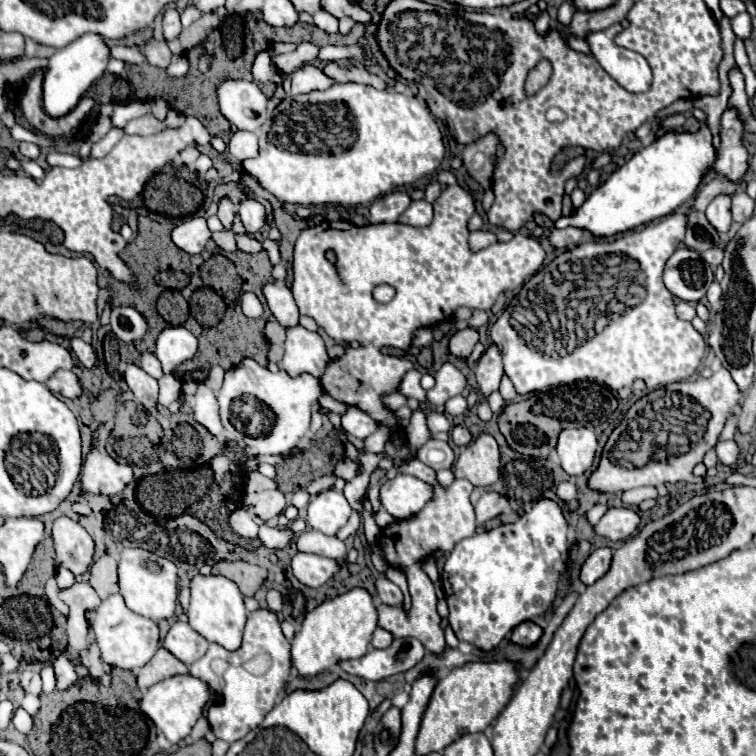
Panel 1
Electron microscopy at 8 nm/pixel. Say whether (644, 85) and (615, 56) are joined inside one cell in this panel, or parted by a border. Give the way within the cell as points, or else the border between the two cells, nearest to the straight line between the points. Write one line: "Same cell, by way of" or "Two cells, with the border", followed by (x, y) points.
Same cell, by way of (621, 67)

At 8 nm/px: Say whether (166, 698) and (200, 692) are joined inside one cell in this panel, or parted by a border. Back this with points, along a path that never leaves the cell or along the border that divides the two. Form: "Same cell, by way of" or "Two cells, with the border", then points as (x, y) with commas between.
Same cell, by way of (185, 704)

